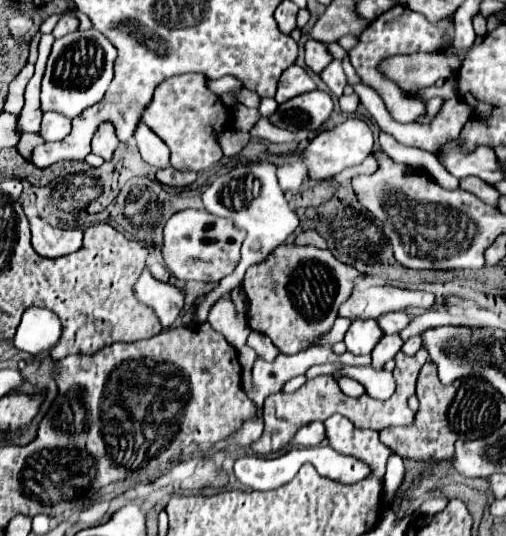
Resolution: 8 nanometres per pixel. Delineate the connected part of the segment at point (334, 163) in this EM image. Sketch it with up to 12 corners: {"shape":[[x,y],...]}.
{"shape":[[351,117],[321,131],[305,149],[317,179],[371,155],[371,127]]}

